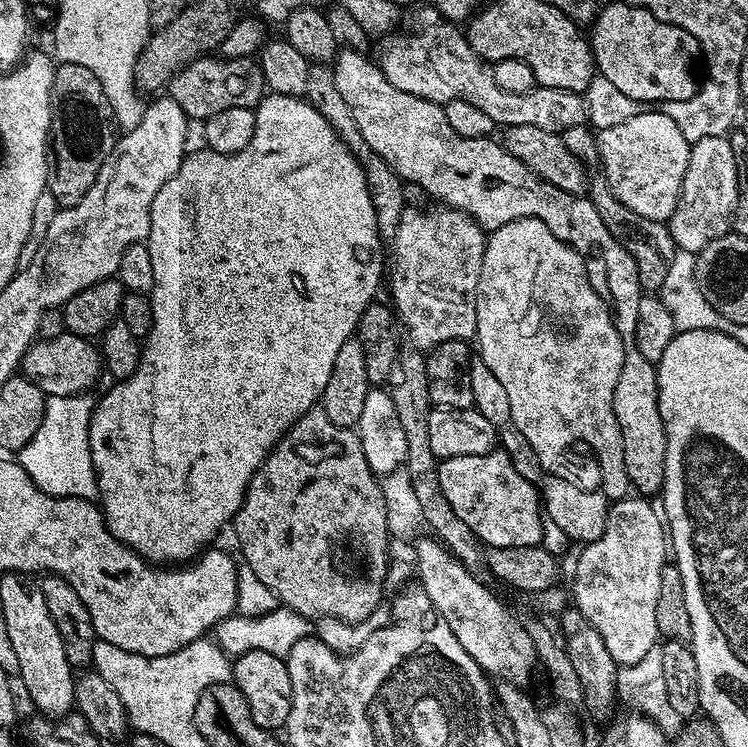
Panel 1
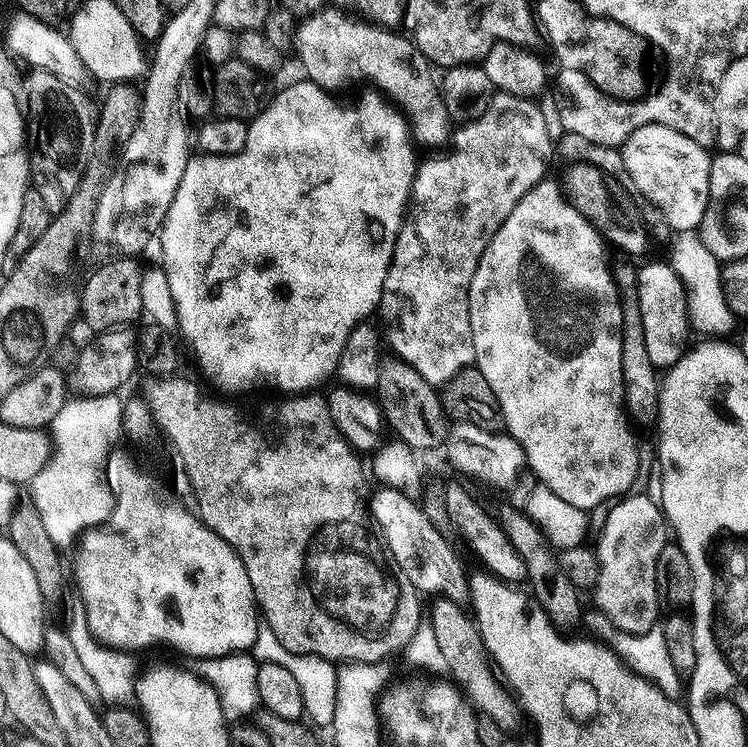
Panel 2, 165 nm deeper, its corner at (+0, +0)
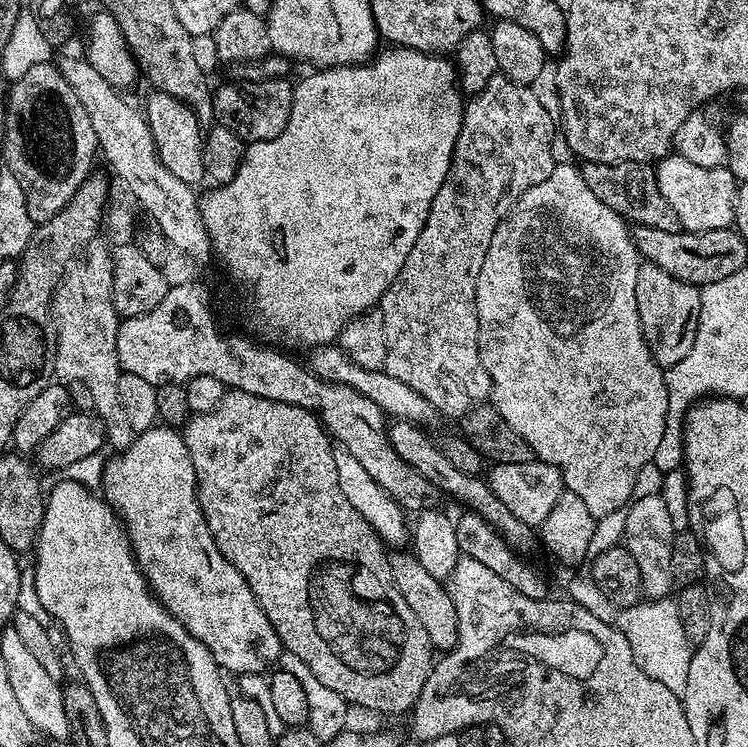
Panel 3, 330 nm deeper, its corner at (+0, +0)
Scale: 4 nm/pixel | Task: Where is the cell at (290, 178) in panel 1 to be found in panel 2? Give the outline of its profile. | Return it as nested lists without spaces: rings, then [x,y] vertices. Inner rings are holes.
[[[300,78],[297,84],[288,84],[276,97],[269,99],[264,107],[260,109],[260,113],[254,117],[248,126],[248,137],[246,138],[246,146],[238,154],[234,154],[236,160],[231,156],[225,156],[220,160],[220,164],[188,164],[186,166],[186,174],[182,174],[182,182],[178,182],[178,190],[174,194],[174,202],[170,202],[170,210],[166,210],[166,218],[158,233],[158,245],[160,244],[160,260],[159,263],[166,270],[166,278],[170,278],[170,294],[174,294],[175,312],[177,329],[181,339],[186,340],[187,346],[192,352],[192,356],[205,380],[218,391],[224,394],[244,394],[252,392],[262,386],[270,388],[281,388],[284,394],[308,394],[319,386],[323,380],[333,379],[336,376],[336,367],[342,358],[342,346],[346,346],[346,338],[350,338],[350,334],[359,326],[369,319],[368,315],[375,313],[380,306],[382,298],[382,286],[386,282],[386,274],[390,270],[390,262],[394,254],[394,242],[398,238],[400,228],[404,225],[404,217],[409,200],[412,199],[412,183],[416,177],[416,169],[418,167],[417,149],[414,147],[412,134],[408,126],[407,120],[404,118],[403,112],[396,107],[395,104],[389,102],[383,95],[377,91],[370,90],[369,93],[362,97],[356,105],[339,104],[337,97],[333,93],[328,92],[324,88],[312,83],[307,78]]]

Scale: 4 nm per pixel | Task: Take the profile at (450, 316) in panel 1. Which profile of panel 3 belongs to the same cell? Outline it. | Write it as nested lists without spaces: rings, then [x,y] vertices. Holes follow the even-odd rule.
[[[497,74],[486,82],[481,92],[475,93],[464,105],[464,121],[452,151],[452,165],[428,211],[422,234],[414,242],[414,250],[406,258],[402,270],[380,300],[378,311],[386,326],[386,362],[383,371],[406,382],[419,396],[426,398],[437,413],[463,417],[469,408],[487,401],[492,380],[480,357],[480,331],[476,309],[478,270],[486,262],[490,238],[518,198],[530,186],[546,182],[554,167],[552,139],[558,136],[554,119],[542,108],[533,89]]]

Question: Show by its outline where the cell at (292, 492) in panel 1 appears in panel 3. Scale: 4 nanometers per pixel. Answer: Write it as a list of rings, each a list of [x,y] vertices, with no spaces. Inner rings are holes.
[[[233,388],[225,391],[224,396],[218,404],[209,412],[195,413],[195,415],[184,424],[182,435],[184,438],[184,444],[187,446],[188,453],[192,459],[192,465],[196,471],[196,493],[200,499],[200,509],[203,510],[206,522],[210,526],[210,532],[214,538],[214,542],[218,546],[218,550],[222,550],[222,554],[225,558],[229,560],[229,562],[231,562],[231,564],[234,565],[235,568],[246,578],[250,590],[256,596],[256,601],[260,603],[264,613],[270,618],[272,625],[280,638],[283,651],[285,653],[293,652],[293,654],[300,659],[298,661],[308,667],[310,671],[312,671],[321,682],[326,685],[326,687],[331,688],[331,690],[336,690],[349,705],[355,706],[355,704],[366,704],[372,708],[389,708],[392,712],[400,712],[404,709],[404,711],[407,711],[408,709],[411,709],[416,703],[416,699],[420,697],[420,691],[426,682],[426,678],[432,673],[434,649],[430,642],[430,638],[426,634],[426,630],[422,627],[422,622],[418,622],[418,614],[414,614],[414,610],[410,610],[410,602],[406,602],[402,590],[398,590],[398,586],[394,580],[394,574],[390,568],[390,562],[388,561],[390,555],[389,549],[386,547],[384,541],[380,539],[380,535],[372,529],[370,522],[366,522],[366,518],[362,518],[362,514],[358,514],[356,507],[346,498],[346,494],[342,492],[342,486],[340,486],[338,482],[338,466],[336,465],[334,456],[334,440],[330,435],[329,429],[322,423],[321,417],[311,408],[303,408],[298,404],[287,404],[286,402],[271,400],[270,398],[259,396],[258,394],[243,392],[238,388]]]

